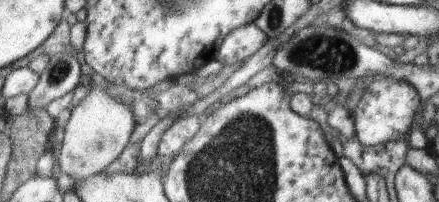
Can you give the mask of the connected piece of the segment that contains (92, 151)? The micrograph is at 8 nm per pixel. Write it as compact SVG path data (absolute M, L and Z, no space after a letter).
M97 80L90 93L72 110L66 124L60 155L57 156L61 172L75 181L81 181L105 170L120 156L125 144L135 129L135 114L132 109L118 103L107 93L104 81Z

